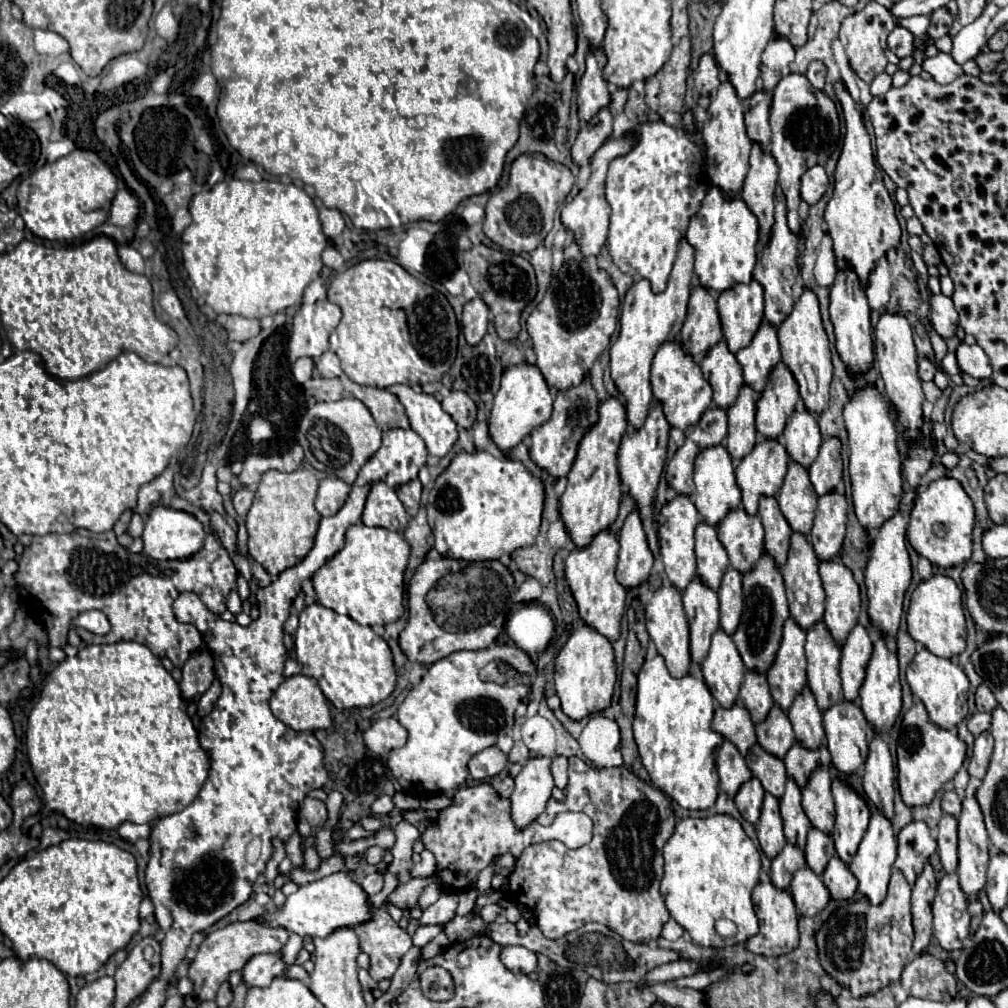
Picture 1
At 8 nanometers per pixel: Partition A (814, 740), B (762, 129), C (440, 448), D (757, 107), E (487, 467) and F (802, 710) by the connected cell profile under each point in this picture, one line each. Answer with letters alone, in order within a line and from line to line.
A F
B D
C
E

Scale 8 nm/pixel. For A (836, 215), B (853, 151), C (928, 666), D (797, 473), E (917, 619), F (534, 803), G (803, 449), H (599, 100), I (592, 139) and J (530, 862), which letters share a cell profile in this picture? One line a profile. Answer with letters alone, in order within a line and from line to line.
A B
C
D
E
F
G
H
I
J

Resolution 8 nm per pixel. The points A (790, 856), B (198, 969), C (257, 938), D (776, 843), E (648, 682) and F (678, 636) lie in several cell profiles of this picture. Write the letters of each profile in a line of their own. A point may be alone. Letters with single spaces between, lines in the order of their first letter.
A
B C
D
E
F

